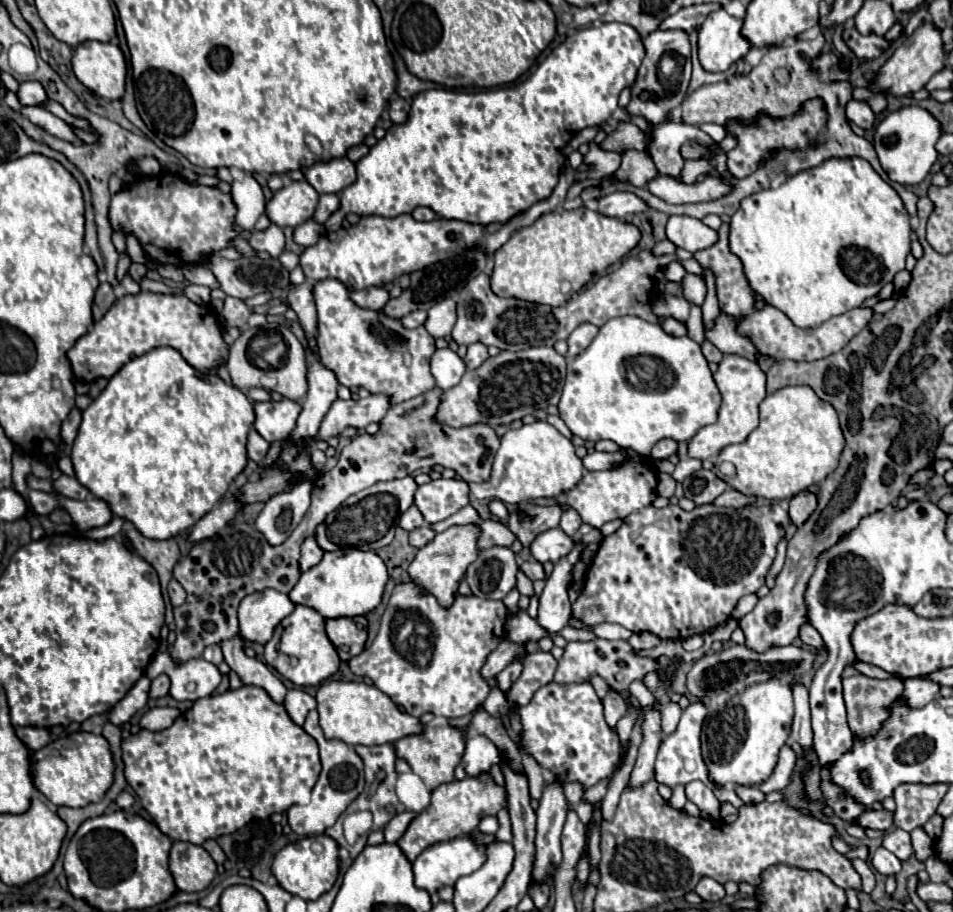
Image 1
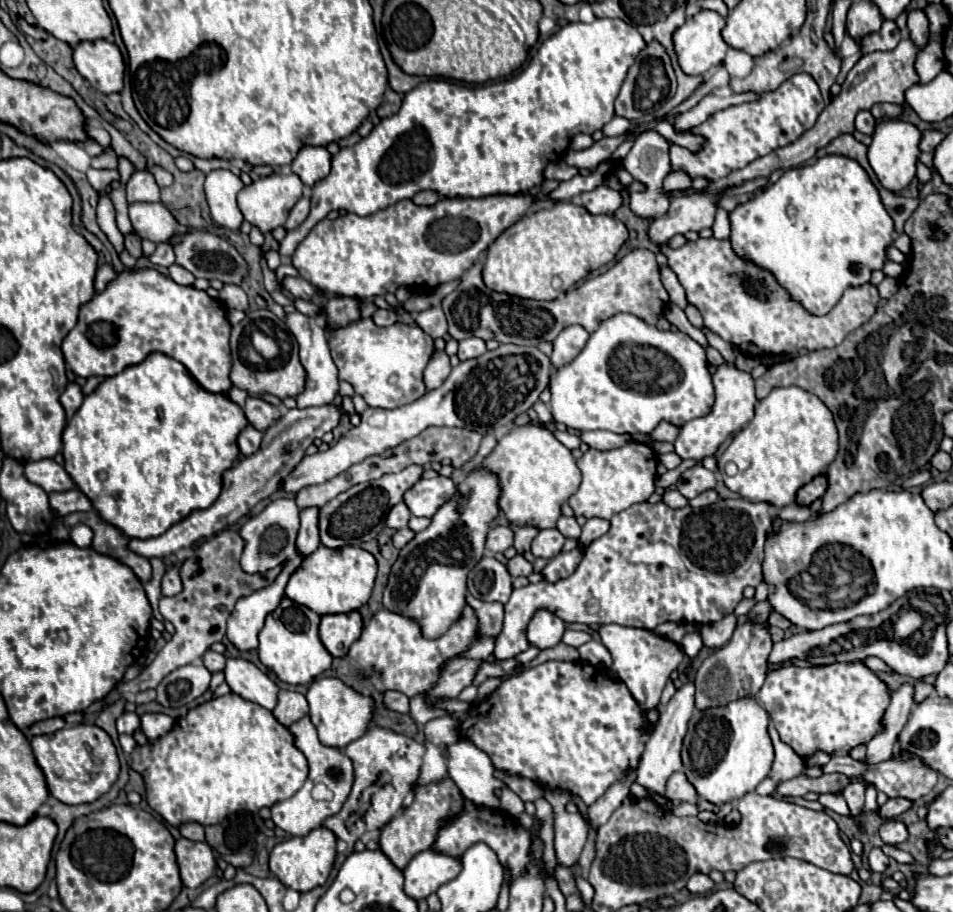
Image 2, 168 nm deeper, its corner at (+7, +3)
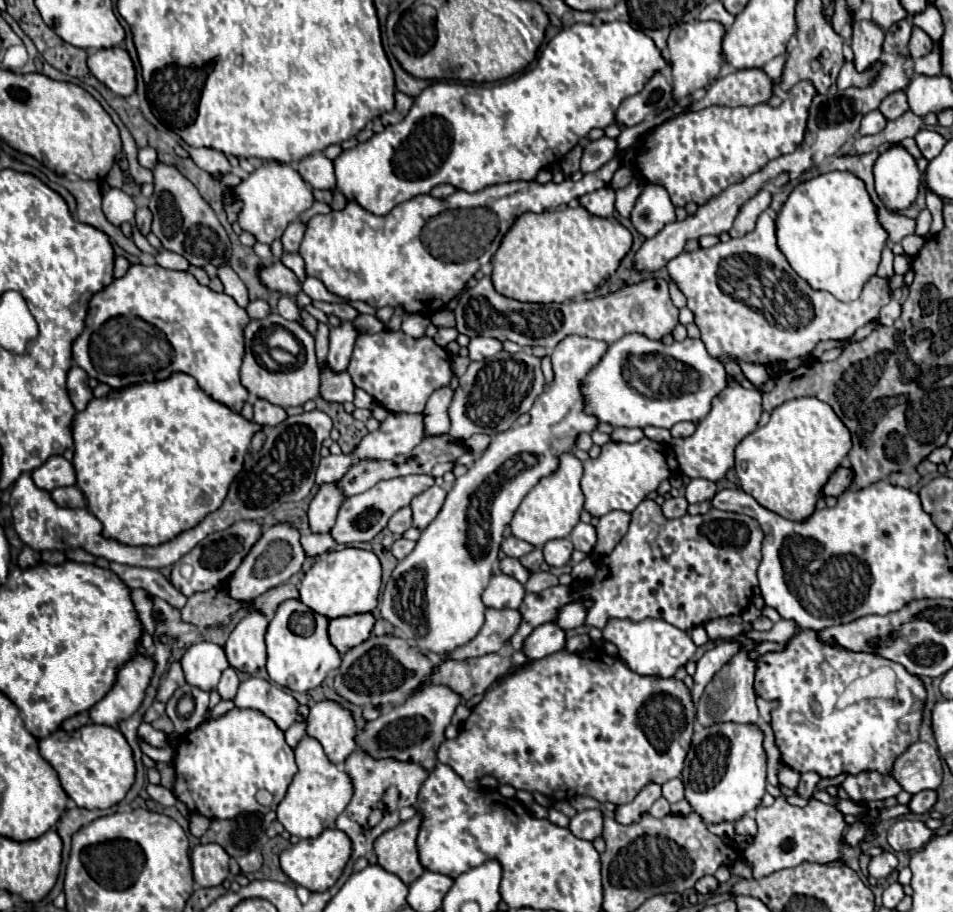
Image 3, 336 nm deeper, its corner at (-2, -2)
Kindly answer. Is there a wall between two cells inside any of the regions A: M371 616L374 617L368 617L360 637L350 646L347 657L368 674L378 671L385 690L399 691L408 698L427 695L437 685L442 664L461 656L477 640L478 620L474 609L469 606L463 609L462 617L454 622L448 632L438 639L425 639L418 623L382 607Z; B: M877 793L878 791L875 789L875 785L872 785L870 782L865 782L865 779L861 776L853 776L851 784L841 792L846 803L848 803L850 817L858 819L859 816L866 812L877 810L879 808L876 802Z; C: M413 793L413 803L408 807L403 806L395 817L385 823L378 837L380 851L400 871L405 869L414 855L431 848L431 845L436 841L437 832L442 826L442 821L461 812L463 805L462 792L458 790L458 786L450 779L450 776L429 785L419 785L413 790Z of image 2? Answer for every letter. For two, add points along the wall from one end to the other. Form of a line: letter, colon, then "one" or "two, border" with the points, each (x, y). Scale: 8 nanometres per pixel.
A: one
B: two, border (865, 782), (864, 797), (865, 812)
C: one

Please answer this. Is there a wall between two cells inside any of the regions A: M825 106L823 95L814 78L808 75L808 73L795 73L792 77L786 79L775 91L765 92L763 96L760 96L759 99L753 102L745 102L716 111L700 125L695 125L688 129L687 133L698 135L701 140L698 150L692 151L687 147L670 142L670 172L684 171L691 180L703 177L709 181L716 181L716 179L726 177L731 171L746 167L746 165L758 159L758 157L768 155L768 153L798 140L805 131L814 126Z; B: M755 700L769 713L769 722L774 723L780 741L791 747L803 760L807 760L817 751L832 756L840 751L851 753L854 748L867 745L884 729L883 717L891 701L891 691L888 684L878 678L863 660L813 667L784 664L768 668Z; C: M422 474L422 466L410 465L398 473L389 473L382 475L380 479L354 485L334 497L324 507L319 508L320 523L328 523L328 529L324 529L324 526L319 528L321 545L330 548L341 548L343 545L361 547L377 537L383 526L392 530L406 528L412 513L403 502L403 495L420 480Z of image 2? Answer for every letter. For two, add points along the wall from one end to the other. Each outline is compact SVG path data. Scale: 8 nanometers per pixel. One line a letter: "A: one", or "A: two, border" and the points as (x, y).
A: one
B: one
C: two, border (402, 502), (397, 502), (388, 511), (384, 517), (385, 525)

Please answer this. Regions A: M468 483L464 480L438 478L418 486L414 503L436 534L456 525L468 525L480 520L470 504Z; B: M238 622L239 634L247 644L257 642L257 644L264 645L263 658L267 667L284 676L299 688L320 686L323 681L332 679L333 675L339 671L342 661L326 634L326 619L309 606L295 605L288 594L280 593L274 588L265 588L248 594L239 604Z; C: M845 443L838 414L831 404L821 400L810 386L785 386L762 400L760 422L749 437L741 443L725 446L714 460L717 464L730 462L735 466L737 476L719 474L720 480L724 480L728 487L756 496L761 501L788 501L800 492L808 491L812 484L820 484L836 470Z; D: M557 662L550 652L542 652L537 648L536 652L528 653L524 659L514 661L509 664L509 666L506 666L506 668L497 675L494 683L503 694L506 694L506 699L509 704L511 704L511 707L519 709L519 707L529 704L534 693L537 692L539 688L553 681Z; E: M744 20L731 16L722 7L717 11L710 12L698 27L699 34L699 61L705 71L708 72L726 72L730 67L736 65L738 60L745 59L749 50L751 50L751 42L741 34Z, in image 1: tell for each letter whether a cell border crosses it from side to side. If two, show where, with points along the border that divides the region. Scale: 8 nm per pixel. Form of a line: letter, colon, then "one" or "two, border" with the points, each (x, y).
A: two, border (469, 503), (446, 518), (430, 524)
B: two, border (295, 605), (274, 628), (272, 635), (264, 645)
C: one
D: two, border (522, 660), (520, 673), (505, 693)
E: one

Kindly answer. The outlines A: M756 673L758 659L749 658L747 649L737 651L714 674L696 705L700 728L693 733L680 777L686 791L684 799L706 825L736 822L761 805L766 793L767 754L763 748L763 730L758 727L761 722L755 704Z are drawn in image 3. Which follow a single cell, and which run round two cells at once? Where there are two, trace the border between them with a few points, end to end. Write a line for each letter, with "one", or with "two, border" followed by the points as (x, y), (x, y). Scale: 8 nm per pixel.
A: two, border (757, 725), (755, 723), (739, 723), (730, 720), (700, 726)

